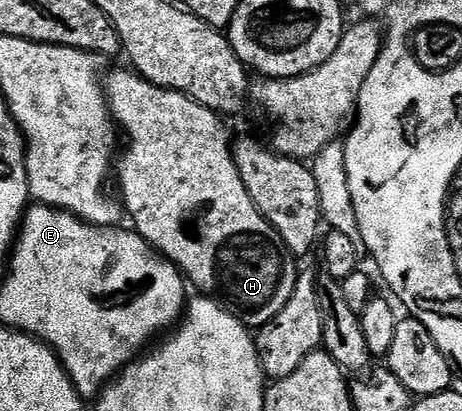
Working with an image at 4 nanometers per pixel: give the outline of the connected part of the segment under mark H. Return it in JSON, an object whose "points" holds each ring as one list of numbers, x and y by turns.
{"points":[[126,69,115,70,108,78,106,75,105,97,114,125,118,129,120,126,127,133,128,140,131,141,127,146,127,155,124,156,123,163,120,166,118,163,117,166,119,186,123,189,121,202,125,207,126,217,127,214,131,217,132,223,130,222,130,225,136,234,140,234,150,246,154,246,168,262,174,262,185,275,186,281,194,289,195,286,199,289,196,291,200,295,218,300,226,306,228,312,234,318,239,319,248,328,258,328,265,325,269,320,273,320,273,316,277,316,277,312,281,312,281,308,285,308,285,304,289,304,289,296,293,296,293,288,299,279,300,267,295,266,296,255,287,251,287,246,281,240,279,233,273,228,273,224,269,224,269,220,265,220,265,216,261,216,257,204,253,204,253,200,241,180,241,172,237,172,237,164,233,153,233,138,232,135,227,135,227,130,223,127,224,119,216,111,197,104,189,96,185,96,176,90,166,90,160,86,154,86,152,82,147,82,139,74,136,74,134,69]]}

